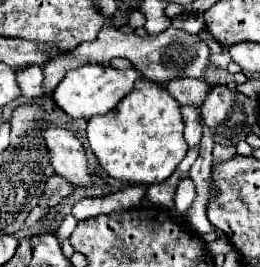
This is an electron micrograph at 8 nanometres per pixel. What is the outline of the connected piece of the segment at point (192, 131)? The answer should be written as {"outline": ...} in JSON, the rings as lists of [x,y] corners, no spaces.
{"outline":[[[182,107],[182,117],[184,117],[184,137],[188,141],[190,147],[196,147],[200,143],[200,137],[202,137],[202,125],[196,117],[196,111],[190,109],[190,107]]]}

